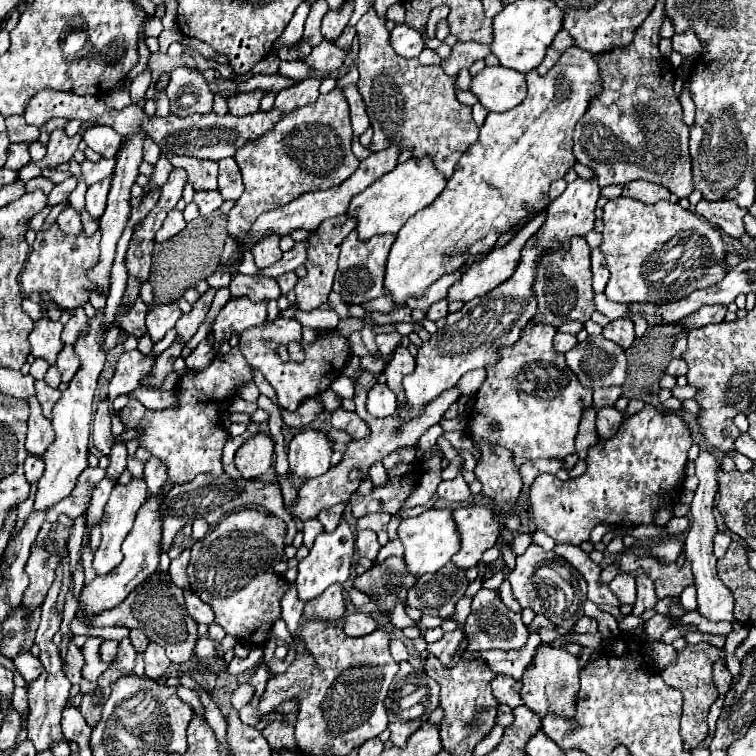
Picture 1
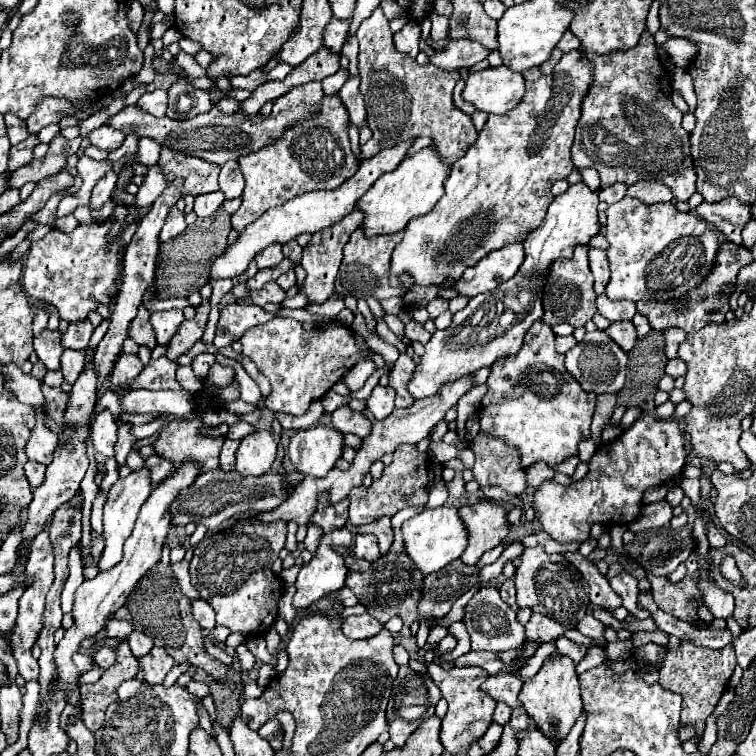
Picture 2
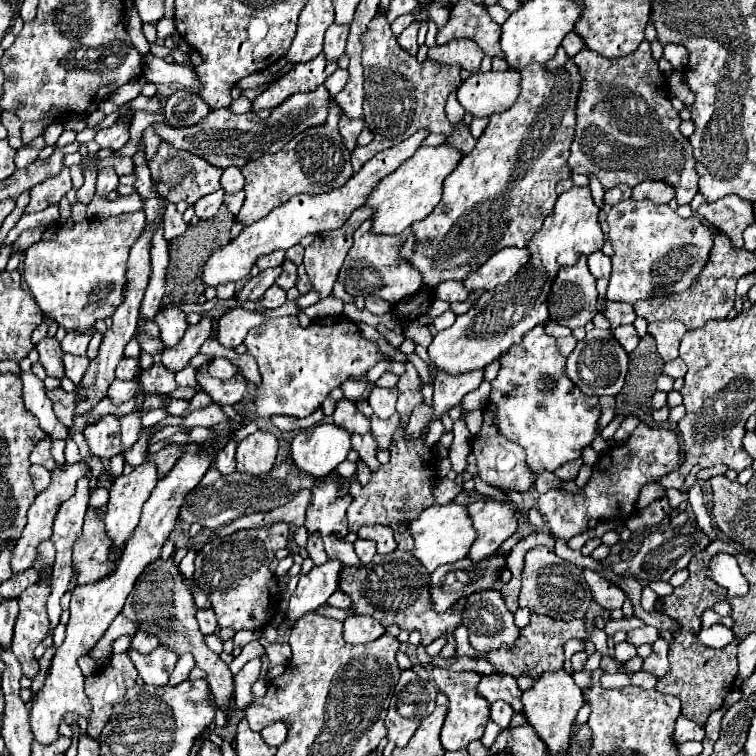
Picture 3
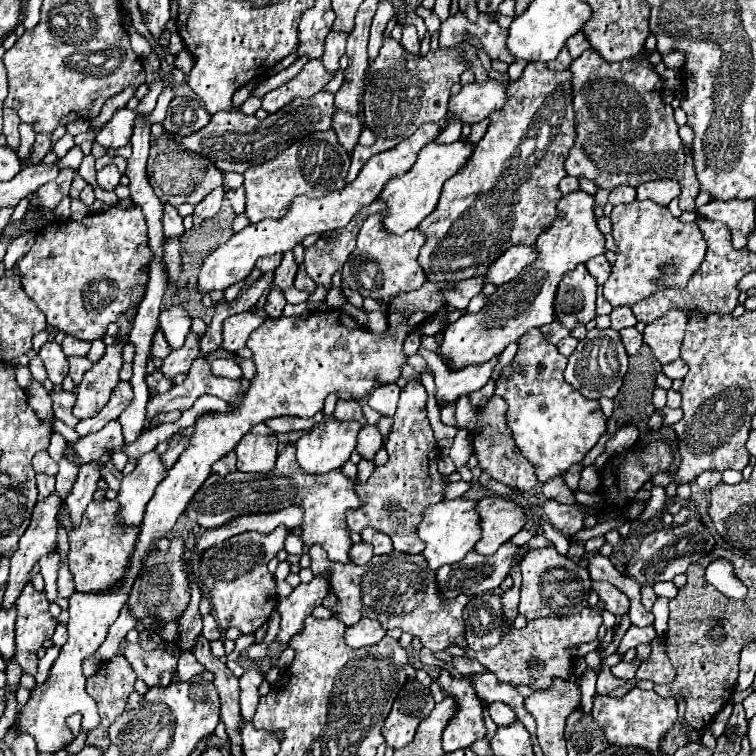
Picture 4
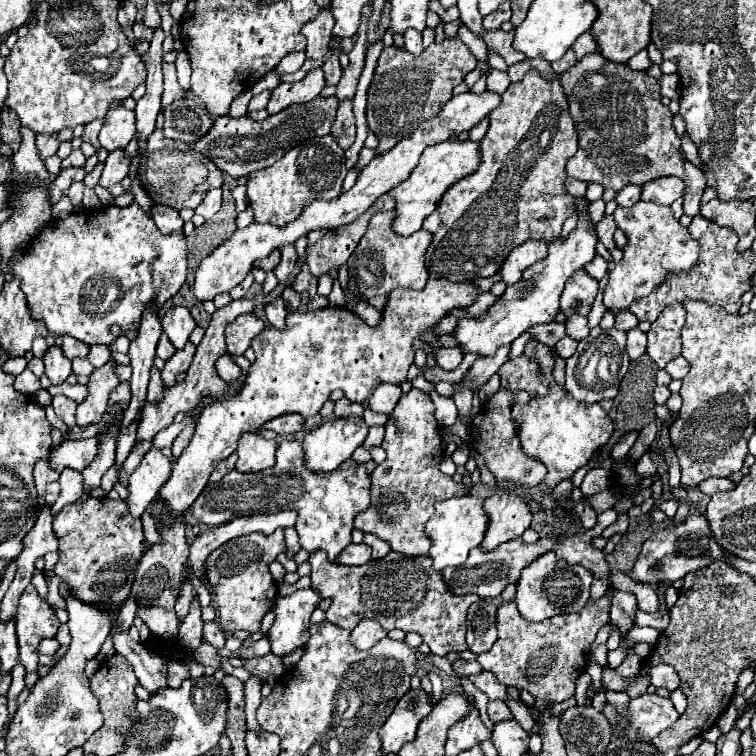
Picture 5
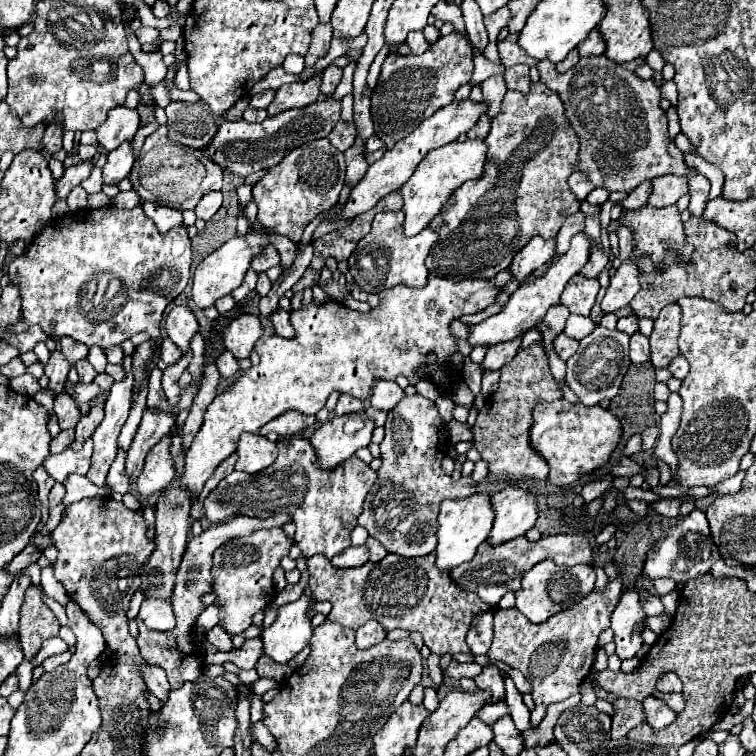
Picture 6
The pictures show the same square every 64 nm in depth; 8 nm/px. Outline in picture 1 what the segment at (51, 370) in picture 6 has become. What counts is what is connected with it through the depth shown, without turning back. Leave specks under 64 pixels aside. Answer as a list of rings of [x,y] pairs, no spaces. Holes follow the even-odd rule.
[[[40,302],[40,308],[42,308],[44,316],[34,322],[34,328],[32,328],[30,336],[28,336],[28,342],[32,346],[32,356],[44,358],[48,364],[54,364],[60,348],[64,346],[62,340],[60,340],[62,322],[52,320],[48,316],[48,310],[46,310],[44,302]]]

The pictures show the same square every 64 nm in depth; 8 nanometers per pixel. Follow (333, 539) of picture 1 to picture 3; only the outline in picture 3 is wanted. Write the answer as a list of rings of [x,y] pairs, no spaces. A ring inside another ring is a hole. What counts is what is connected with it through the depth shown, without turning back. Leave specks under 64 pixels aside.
[[[330,558],[324,564],[314,566],[308,574],[302,574],[298,588],[288,604],[288,614],[286,614],[288,620],[294,622],[306,612],[322,606],[338,590],[340,570],[342,570],[342,562]]]

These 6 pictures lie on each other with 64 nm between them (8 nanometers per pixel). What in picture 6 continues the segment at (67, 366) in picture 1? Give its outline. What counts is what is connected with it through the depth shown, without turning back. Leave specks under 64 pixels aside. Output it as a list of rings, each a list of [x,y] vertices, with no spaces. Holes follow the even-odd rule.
[[[78,360],[78,362],[74,364],[74,368],[78,370],[80,382],[84,382],[84,384],[90,384],[90,382],[92,382],[92,378],[96,376],[96,370],[92,368],[92,364],[90,364],[88,360]]]

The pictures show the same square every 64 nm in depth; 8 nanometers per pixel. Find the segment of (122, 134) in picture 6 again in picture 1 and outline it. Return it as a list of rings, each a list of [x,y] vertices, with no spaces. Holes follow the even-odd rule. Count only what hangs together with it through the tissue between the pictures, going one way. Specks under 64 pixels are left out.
[[[90,126],[82,132],[82,140],[102,158],[114,158],[122,144],[122,136],[110,126]]]

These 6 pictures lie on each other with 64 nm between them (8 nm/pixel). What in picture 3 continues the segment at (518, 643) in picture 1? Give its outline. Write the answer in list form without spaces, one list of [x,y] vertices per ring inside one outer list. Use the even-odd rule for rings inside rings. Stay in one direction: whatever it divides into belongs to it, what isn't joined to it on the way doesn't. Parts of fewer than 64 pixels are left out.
[[[494,588],[468,596],[462,624],[468,628],[470,644],[476,652],[512,646],[520,636],[520,628],[514,624],[514,614],[506,608],[500,592]]]

